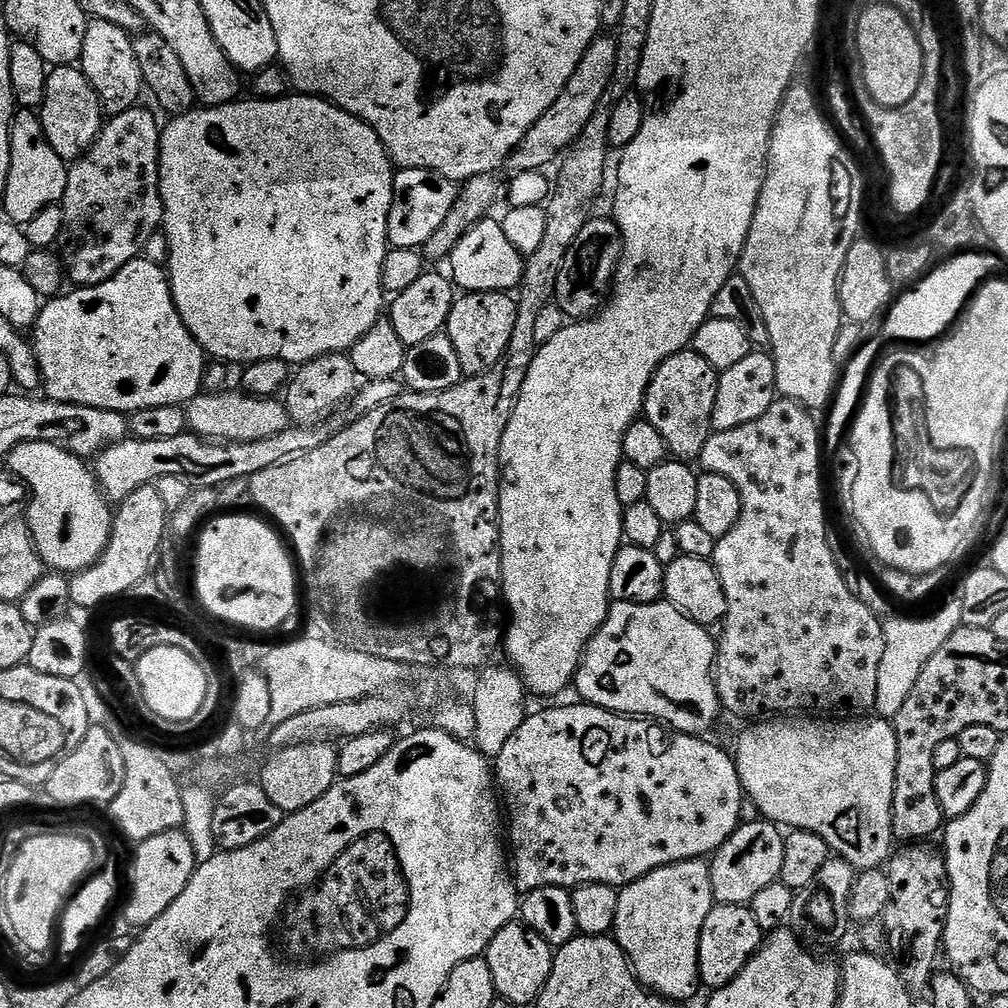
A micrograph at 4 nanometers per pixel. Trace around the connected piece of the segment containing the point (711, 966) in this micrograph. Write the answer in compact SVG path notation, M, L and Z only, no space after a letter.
M716 904L706 914L702 938L698 942L700 983L705 989L715 990L726 986L750 962L766 939L766 933L754 922L751 907L742 904Z

